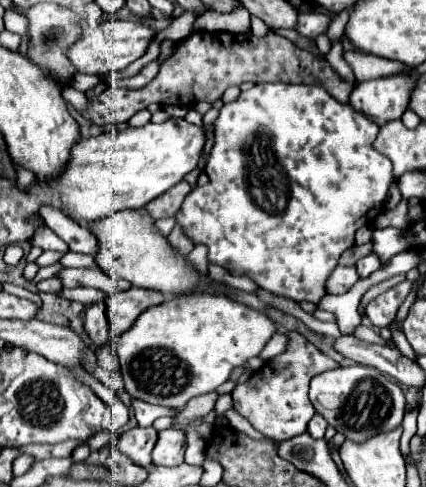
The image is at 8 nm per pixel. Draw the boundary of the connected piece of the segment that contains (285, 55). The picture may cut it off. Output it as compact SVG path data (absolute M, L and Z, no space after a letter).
M269 31L265 39L251 37L251 35L233 35L233 33L191 33L187 39L179 41L171 59L167 59L161 67L157 77L141 87L141 89L107 89L101 95L89 99L87 109L81 113L95 125L115 125L127 123L131 115L145 109L151 103L159 105L187 105L193 107L197 101L213 103L221 99L223 91L231 85L241 85L245 81L251 83L305 83L305 85L319 85L327 89L337 101L349 103L349 95L353 91L353 83L347 83L339 77L331 65L293 45L289 39L275 35Z

